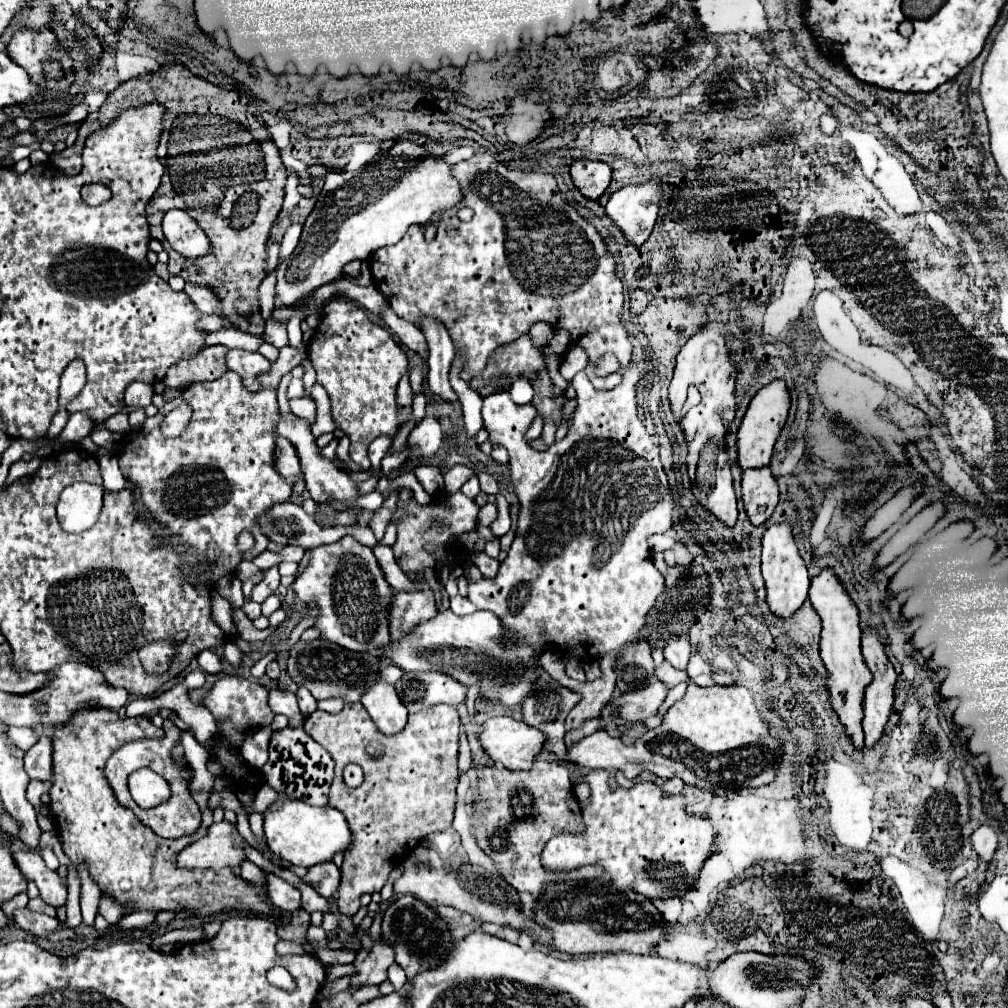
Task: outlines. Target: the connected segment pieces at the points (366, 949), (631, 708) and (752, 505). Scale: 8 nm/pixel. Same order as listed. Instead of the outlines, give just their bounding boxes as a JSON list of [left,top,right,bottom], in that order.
[[349,931,393,989],[611,681,669,723],[743,467,779,525]]

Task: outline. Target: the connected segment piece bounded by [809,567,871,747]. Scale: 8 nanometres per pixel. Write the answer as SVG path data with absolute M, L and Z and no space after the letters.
M831 567L821 569L813 579L809 587L809 601L813 609L819 613L823 621L821 631L821 659L829 671L827 687L831 693L831 705L843 725L847 727L847 733L851 735L851 741L855 747L863 747L863 729L861 729L861 693L871 681L869 669L865 669L863 657L861 657L861 629L859 629L859 609L853 603L851 595L843 587L841 579L835 575Z

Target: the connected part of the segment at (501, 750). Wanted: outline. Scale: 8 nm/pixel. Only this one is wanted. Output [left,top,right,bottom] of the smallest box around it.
[479,717,545,769]

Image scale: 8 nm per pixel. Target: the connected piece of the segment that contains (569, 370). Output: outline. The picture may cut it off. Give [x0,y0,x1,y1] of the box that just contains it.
[561,345,587,379]

